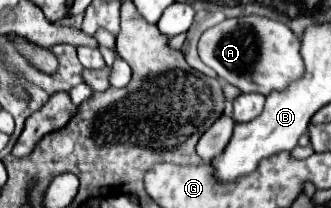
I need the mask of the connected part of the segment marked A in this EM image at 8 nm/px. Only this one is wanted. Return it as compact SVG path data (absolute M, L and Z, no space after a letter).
M238 16L208 28L198 42L200 60L212 66L220 78L240 88L242 92L270 94L272 90L284 90L290 82L304 74L304 62L300 60L300 40L294 32L276 20L264 16Z

